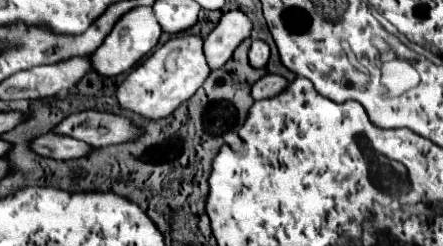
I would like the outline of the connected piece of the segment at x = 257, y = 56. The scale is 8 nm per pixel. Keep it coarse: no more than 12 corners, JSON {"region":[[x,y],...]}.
{"region":[[252,41],[248,57],[252,67],[266,67],[270,47]]}

